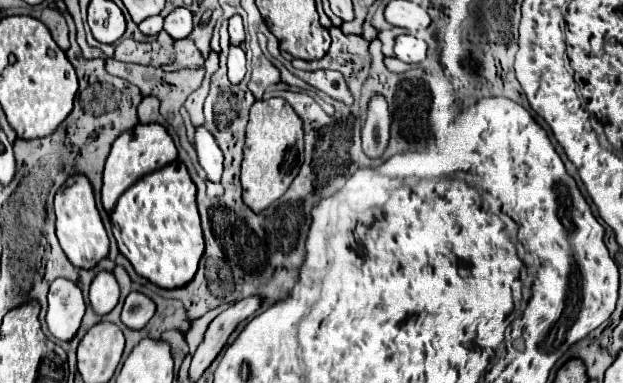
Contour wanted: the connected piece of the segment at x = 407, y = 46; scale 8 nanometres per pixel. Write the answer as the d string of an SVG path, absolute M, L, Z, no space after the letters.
M398 35L394 53L404 63L420 63L426 57L426 43L414 35Z

